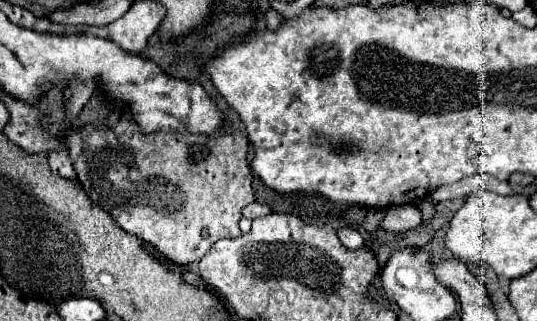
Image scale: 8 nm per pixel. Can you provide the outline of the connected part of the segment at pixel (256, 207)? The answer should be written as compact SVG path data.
M251 202L243 208L243 216L247 216L247 218L259 218L259 216L269 214L269 212L271 212L271 208L267 204L261 204L261 202Z

